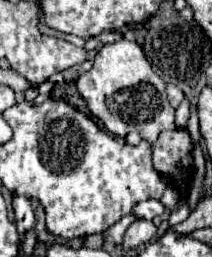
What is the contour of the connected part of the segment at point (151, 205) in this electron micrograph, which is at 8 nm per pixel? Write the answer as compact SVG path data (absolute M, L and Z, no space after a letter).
M144 200L132 208L132 216L138 216L142 220L152 220L154 216L160 216L162 212L164 212L164 206L158 200Z

